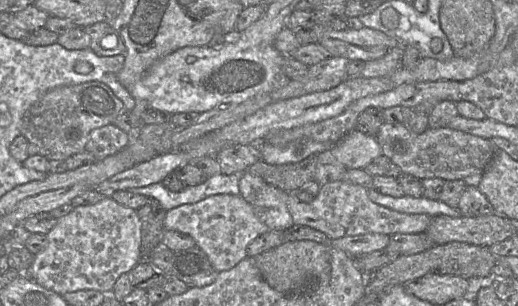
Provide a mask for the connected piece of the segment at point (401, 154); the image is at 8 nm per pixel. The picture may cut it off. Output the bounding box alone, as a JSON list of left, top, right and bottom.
[375,123,498,181]

